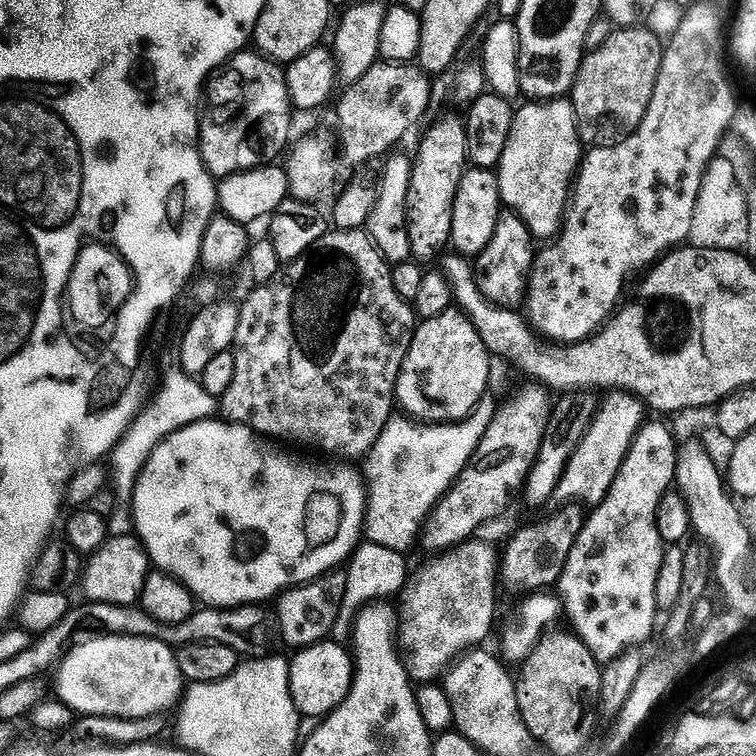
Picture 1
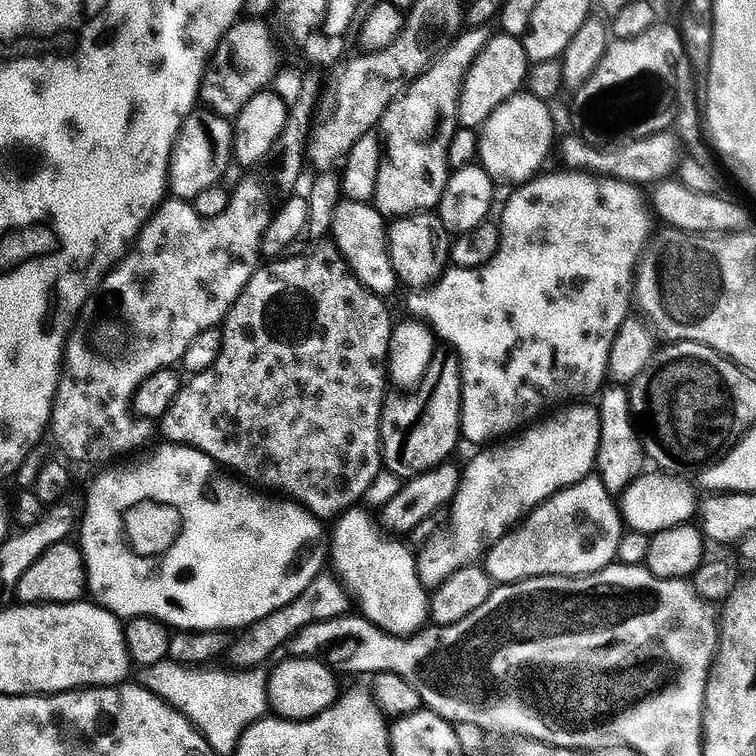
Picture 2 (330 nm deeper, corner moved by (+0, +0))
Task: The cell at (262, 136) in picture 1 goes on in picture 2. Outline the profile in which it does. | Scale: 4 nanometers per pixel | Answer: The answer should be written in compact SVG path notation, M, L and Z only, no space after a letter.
M207 110L193 111L180 127L180 137L172 148L172 160L168 163L168 186L171 195L178 200L191 202L202 194L202 190L210 190L210 186L223 181L224 171L234 160L232 137L234 128L223 116Z

